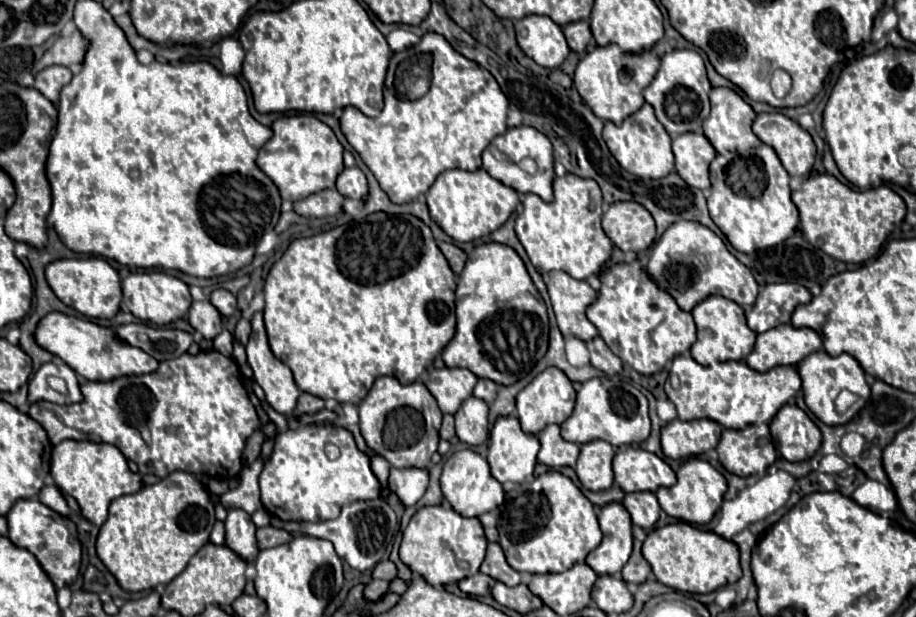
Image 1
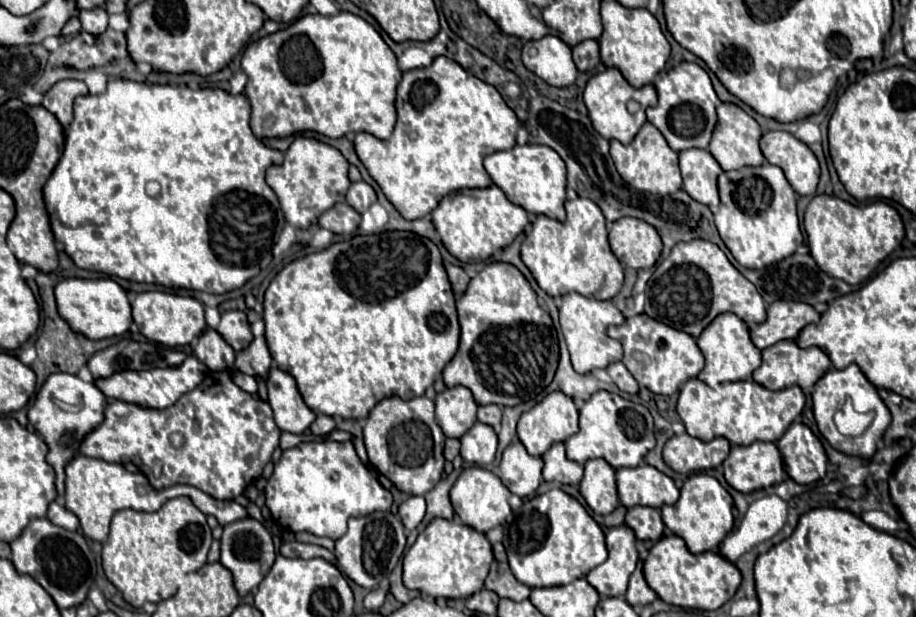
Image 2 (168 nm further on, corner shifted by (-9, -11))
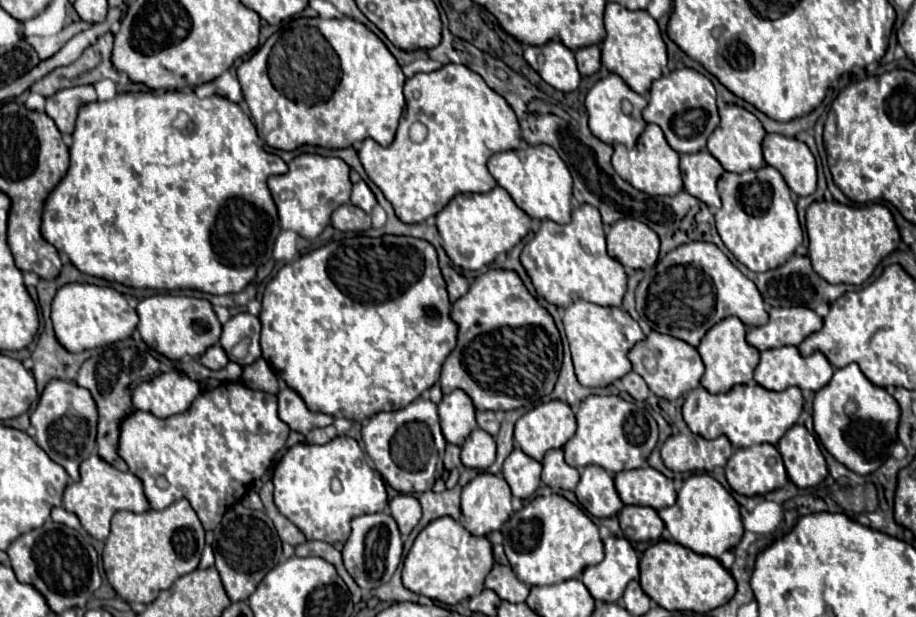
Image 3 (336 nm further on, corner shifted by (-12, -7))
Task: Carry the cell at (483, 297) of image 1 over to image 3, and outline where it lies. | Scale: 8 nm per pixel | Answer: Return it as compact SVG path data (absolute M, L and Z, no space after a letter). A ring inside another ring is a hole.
M487 269L485 273L477 275L469 291L453 303L451 319L459 325L459 335L457 347L443 363L439 381L443 393L463 389L479 411L511 411L525 405L537 405L543 397L551 395L563 361L561 337L549 311L537 303L515 271Z

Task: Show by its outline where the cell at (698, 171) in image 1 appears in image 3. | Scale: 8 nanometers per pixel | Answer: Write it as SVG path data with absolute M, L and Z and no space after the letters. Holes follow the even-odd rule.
M697 151L697 153L685 153L681 155L681 173L685 191L703 203L707 203L711 209L721 207L721 197L717 193L717 179L723 175L721 163L709 153L709 151Z

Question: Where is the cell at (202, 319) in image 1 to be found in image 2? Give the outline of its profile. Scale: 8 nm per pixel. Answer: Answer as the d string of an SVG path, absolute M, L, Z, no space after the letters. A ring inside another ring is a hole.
M206 329L206 333L202 333L202 337L198 337L194 355L210 371L230 371L230 369L234 369L236 355L230 349L230 345L226 345L226 341L222 341L222 337L218 337L218 331L214 331L214 329Z

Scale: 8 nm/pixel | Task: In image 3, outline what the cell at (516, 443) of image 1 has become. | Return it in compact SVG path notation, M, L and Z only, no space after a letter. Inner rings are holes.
M515 447L503 463L503 477L519 499L529 499L541 483L541 463Z

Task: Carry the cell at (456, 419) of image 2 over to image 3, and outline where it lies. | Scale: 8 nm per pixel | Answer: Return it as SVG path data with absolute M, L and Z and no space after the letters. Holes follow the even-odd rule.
M461 389L443 395L439 403L439 419L441 419L443 437L455 445L461 445L465 437L477 427L473 401Z

